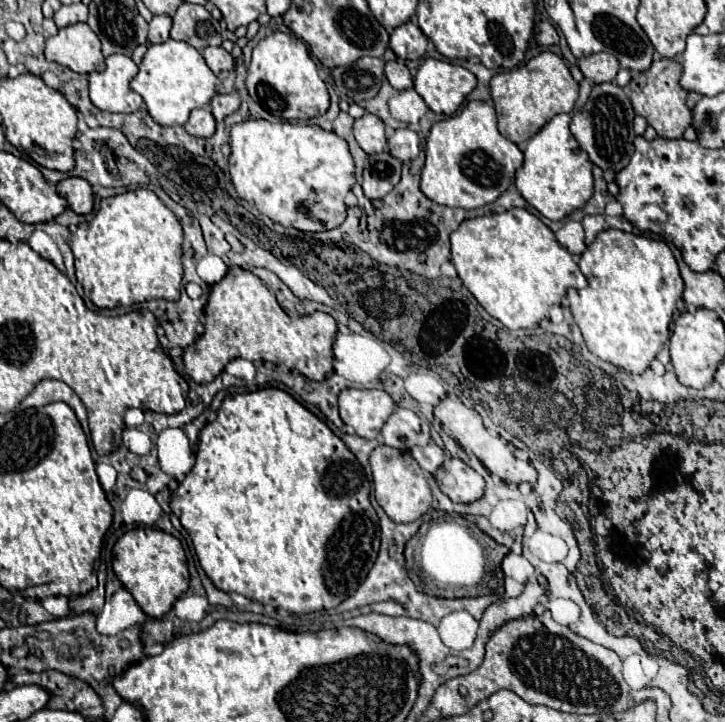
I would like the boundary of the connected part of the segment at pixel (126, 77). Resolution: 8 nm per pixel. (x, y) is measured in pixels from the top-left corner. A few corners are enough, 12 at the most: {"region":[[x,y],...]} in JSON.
{"region":[[130,56],[106,58],[90,74],[90,100],[108,112],[136,112],[130,90],[138,66]]}

